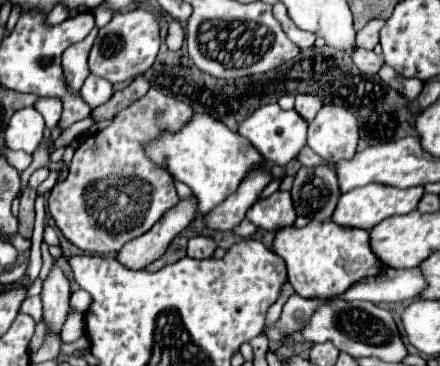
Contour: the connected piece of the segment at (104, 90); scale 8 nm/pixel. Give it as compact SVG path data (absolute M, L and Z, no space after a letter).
M87 76L85 84L81 88L81 98L85 100L85 104L89 104L91 108L97 108L97 106L105 104L111 96L113 96L113 86L109 82L105 82L103 78L97 78L97 76Z

